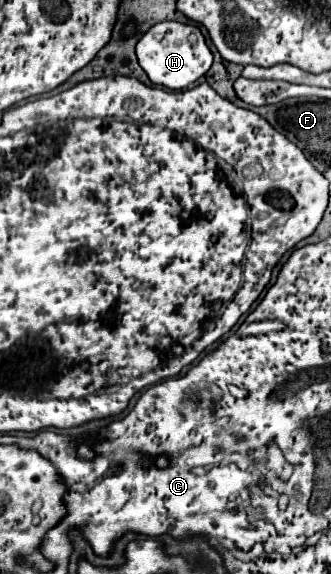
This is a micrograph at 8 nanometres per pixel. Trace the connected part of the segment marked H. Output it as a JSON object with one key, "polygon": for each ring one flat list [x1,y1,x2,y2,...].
{"polygon":[[164,22,150,28,136,46,138,62,142,70,148,74,152,84,166,86,170,90,184,90,198,78,202,78,212,66,212,52,204,42,204,36,198,26,180,24,180,22]]}

